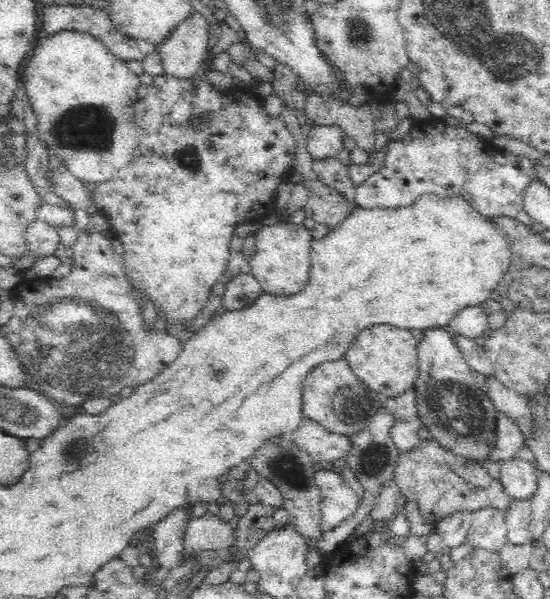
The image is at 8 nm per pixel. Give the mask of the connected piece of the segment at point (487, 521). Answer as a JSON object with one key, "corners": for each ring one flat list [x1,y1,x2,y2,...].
{"corners":[[480,508,472,512,472,523,466,536,472,548,498,551,508,540,505,511,497,508]]}

